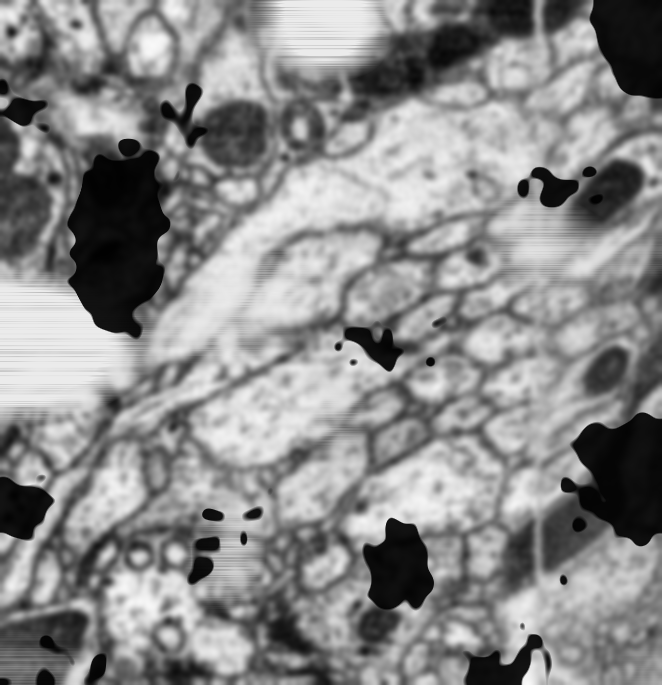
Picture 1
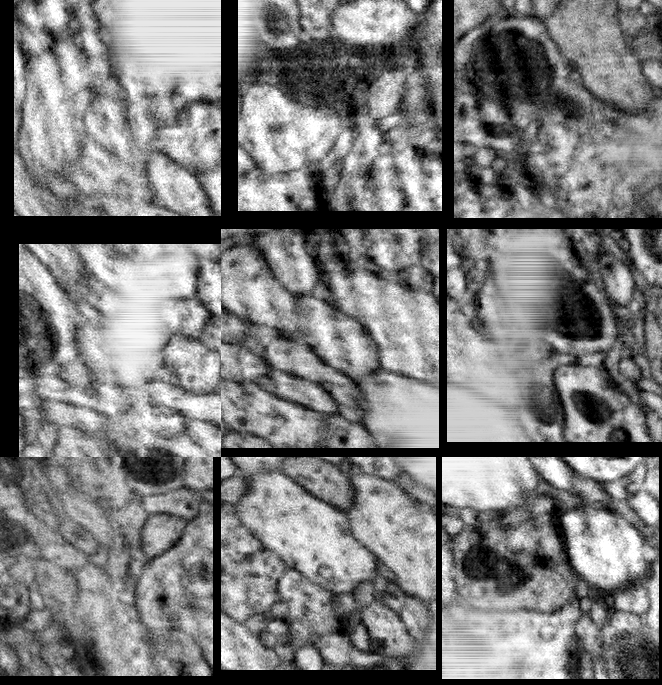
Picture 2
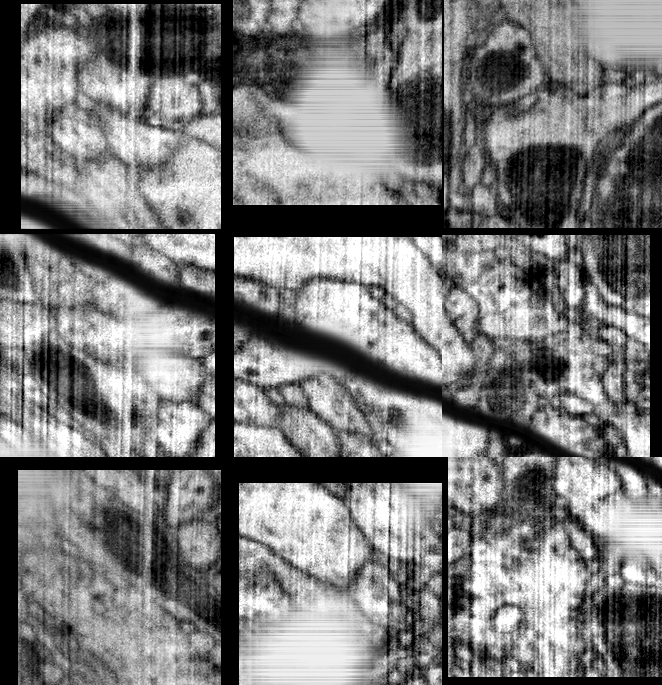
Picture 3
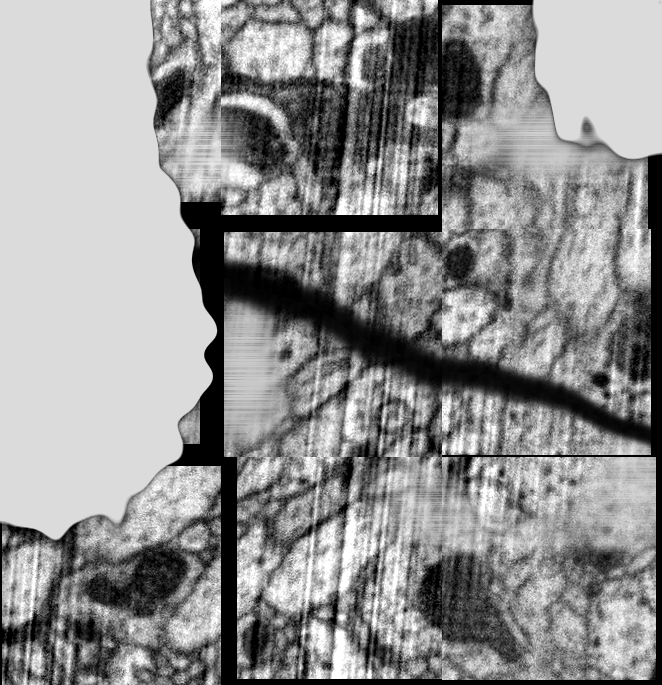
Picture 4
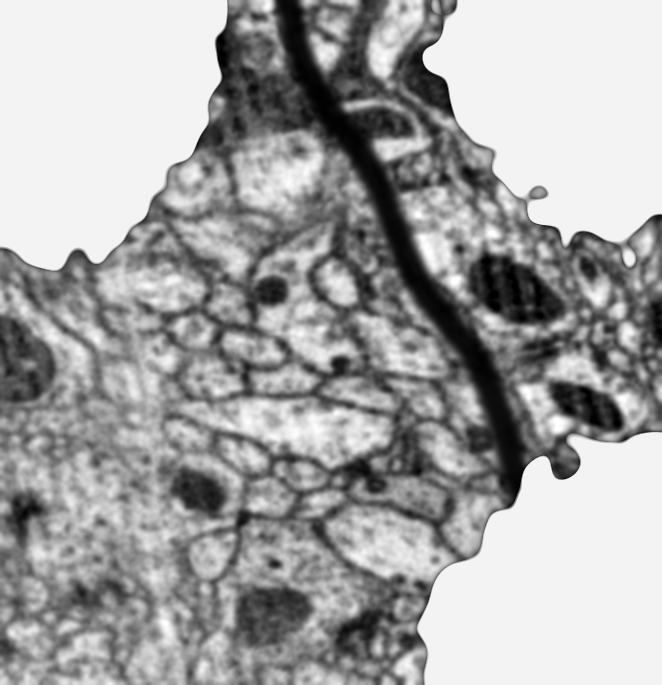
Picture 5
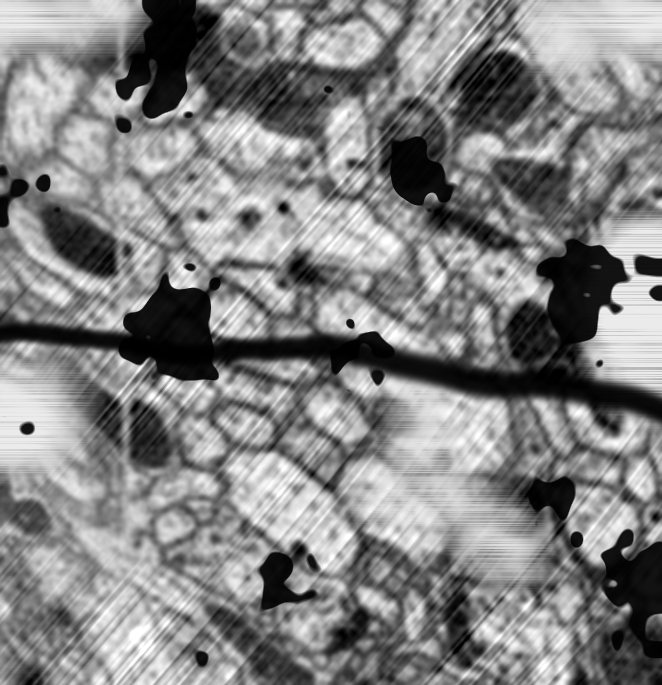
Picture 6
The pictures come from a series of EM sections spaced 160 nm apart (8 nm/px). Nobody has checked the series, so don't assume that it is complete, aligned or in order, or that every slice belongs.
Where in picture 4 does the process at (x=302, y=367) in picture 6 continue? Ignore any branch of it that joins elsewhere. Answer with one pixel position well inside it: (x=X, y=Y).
(x=322, y=377)

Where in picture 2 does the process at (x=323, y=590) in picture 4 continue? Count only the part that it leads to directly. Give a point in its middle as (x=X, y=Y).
(x=311, y=536)

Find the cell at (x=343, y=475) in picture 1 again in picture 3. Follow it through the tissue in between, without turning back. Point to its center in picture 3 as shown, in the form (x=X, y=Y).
(x=393, y=520)

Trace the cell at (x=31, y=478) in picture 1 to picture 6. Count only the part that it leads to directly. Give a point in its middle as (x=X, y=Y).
(x=641, y=478)

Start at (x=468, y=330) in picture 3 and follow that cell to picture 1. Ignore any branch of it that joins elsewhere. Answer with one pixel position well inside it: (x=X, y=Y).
(x=174, y=269)

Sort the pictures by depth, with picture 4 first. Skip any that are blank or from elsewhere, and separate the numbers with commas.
4, 5, 2, 6, 3, 1

